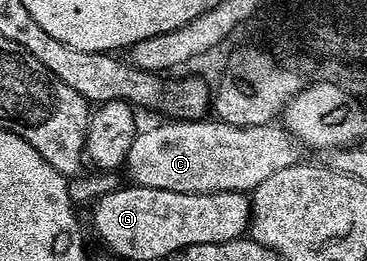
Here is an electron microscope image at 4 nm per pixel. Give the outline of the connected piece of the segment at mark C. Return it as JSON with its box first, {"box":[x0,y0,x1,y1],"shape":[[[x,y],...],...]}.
{"box":[125,118,300,194],"shape":[[[218,118],[168,120],[165,126],[136,131],[125,161],[125,173],[132,185],[181,194],[210,192],[254,192],[265,178],[300,163],[300,145],[278,123],[261,126],[233,126]]]}

